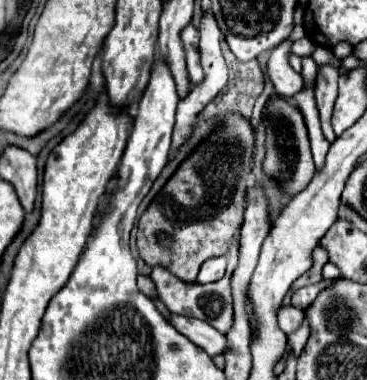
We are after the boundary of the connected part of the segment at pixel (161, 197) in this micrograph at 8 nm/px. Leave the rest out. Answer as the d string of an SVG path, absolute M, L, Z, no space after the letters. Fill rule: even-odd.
M223 116L219 126L195 146L195 150L177 166L161 192L139 218L137 250L149 264L165 264L177 278L193 282L207 258L227 254L233 238L243 224L245 190L253 180L255 130L245 116ZM157 232L169 232L175 238L171 252L161 252L155 240Z

